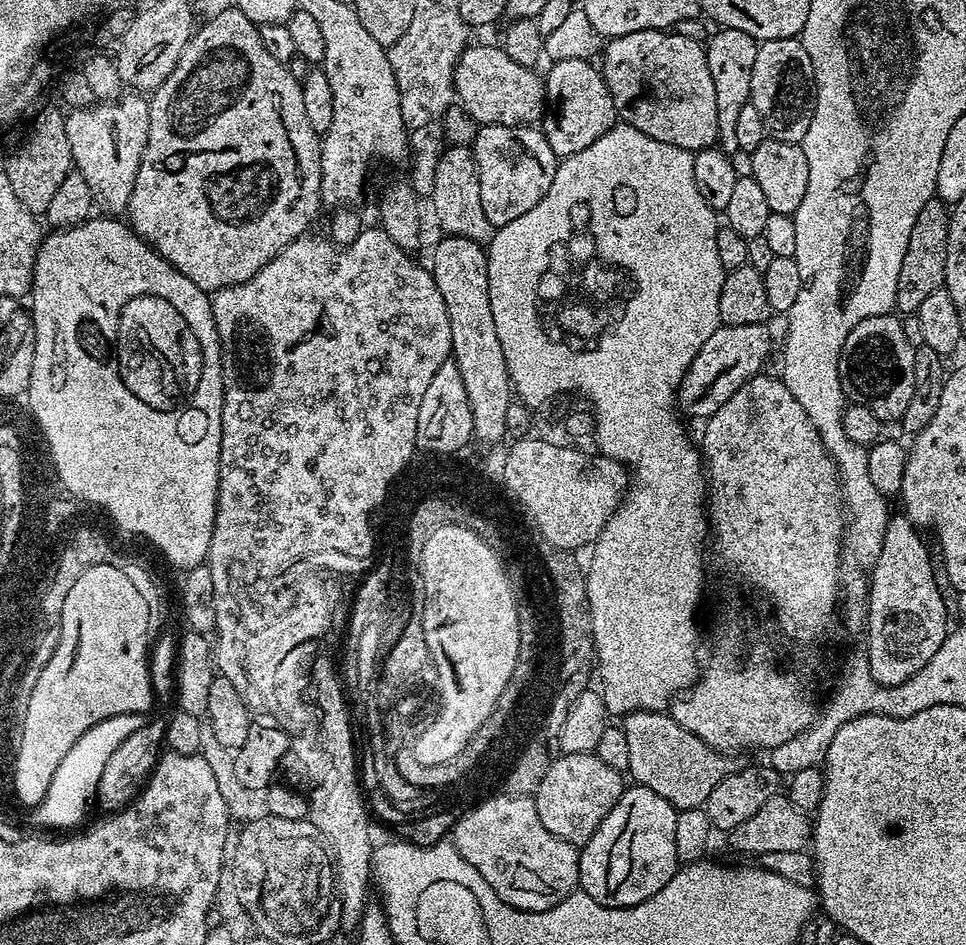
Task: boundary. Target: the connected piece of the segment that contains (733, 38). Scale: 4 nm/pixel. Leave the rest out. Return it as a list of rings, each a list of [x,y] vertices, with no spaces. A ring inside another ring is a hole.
[[[720,28],[706,40],[710,78],[714,78],[714,106],[718,106],[718,144],[729,154],[737,151],[734,125],[742,106],[750,102],[750,78],[759,49],[760,44],[753,36],[733,28]]]

